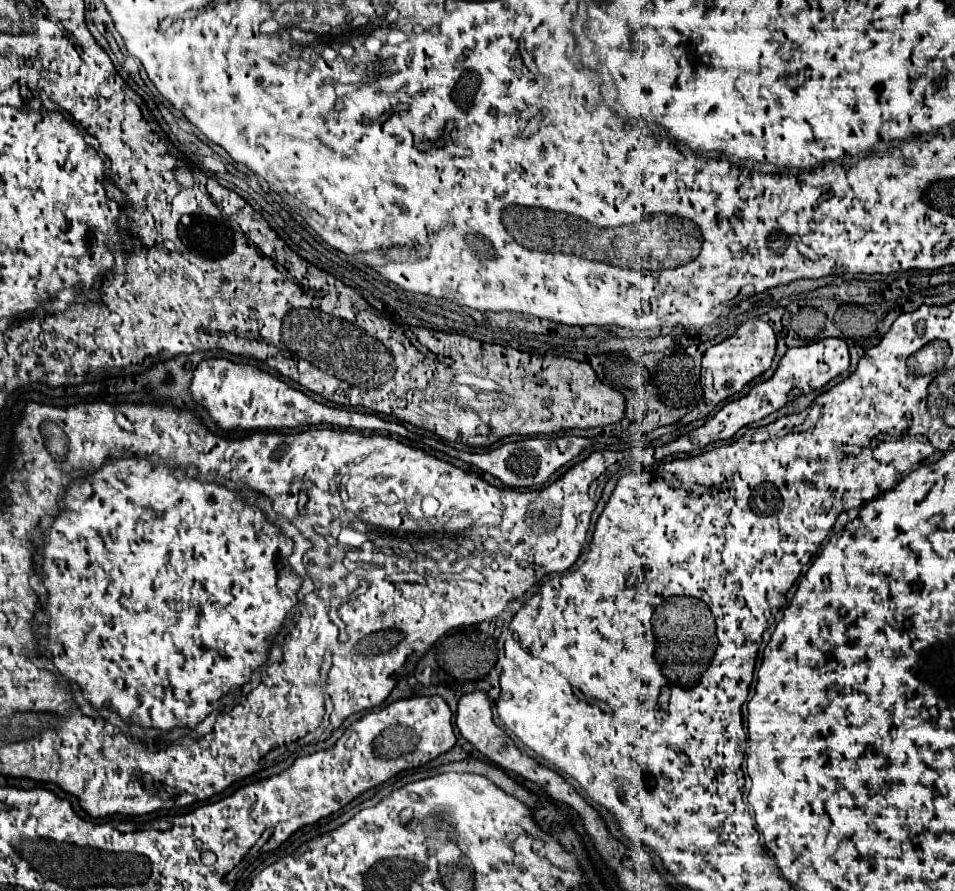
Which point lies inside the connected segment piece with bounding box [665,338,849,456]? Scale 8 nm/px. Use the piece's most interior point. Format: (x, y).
(801, 370)

